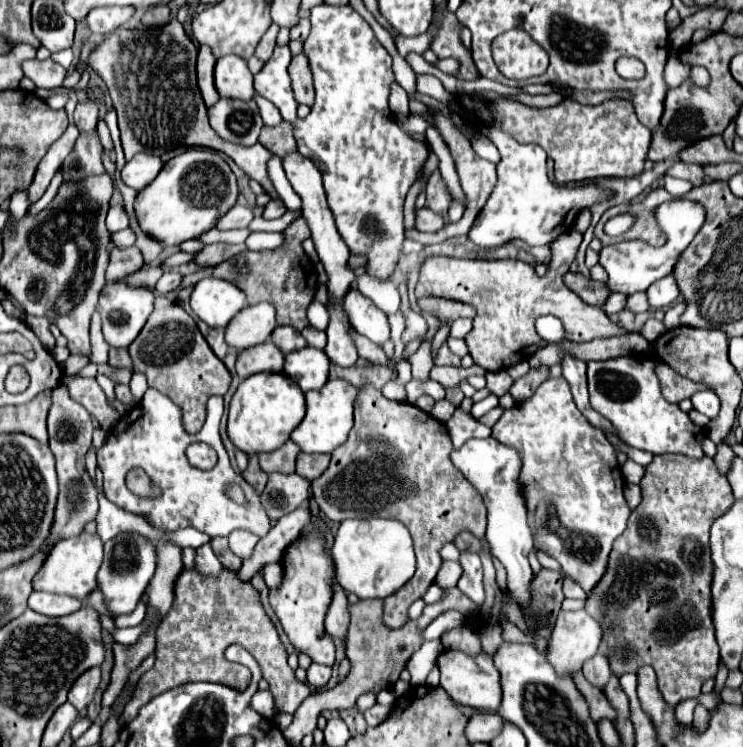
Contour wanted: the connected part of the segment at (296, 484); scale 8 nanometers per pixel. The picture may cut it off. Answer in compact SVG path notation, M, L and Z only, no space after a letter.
M297 473L269 475L269 483L261 493L261 505L265 507L271 521L277 521L283 515L305 505L307 499L309 499L309 481L301 479Z

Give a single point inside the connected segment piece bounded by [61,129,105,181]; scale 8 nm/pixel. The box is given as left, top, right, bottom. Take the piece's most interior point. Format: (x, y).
(86, 158)

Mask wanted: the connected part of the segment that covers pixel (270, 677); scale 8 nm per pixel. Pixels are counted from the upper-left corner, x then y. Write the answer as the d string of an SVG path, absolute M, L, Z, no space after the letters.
M183 569L175 583L173 605L155 631L155 665L151 667L151 671L141 675L119 723L129 723L137 715L139 707L149 699L187 681L217 681L231 687L231 663L227 663L223 651L233 643L243 645L251 655L255 655L257 663L261 665L263 679L269 681L269 691L273 693L273 697L277 697L277 713L295 713L311 691L305 683L299 683L295 679L295 671L287 665L287 651L275 633L277 631L265 615L257 591L251 583L239 581L235 571L223 569L217 577L203 577L197 571Z

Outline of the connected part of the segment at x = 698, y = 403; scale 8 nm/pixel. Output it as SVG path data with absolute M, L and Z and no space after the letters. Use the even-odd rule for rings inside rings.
M709 389L695 393L691 397L691 403L693 403L693 407L697 411L701 411L703 415L707 415L709 419L715 419L717 413L719 413L719 397L713 391L709 391Z

